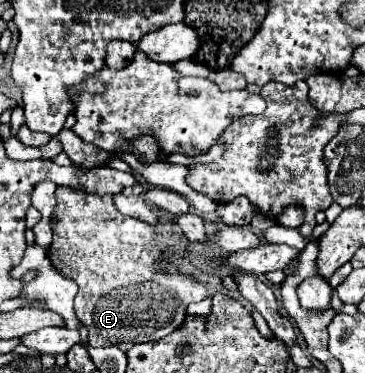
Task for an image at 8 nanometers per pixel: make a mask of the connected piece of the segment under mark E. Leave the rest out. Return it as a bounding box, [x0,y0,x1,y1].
[48,187,206,351]

